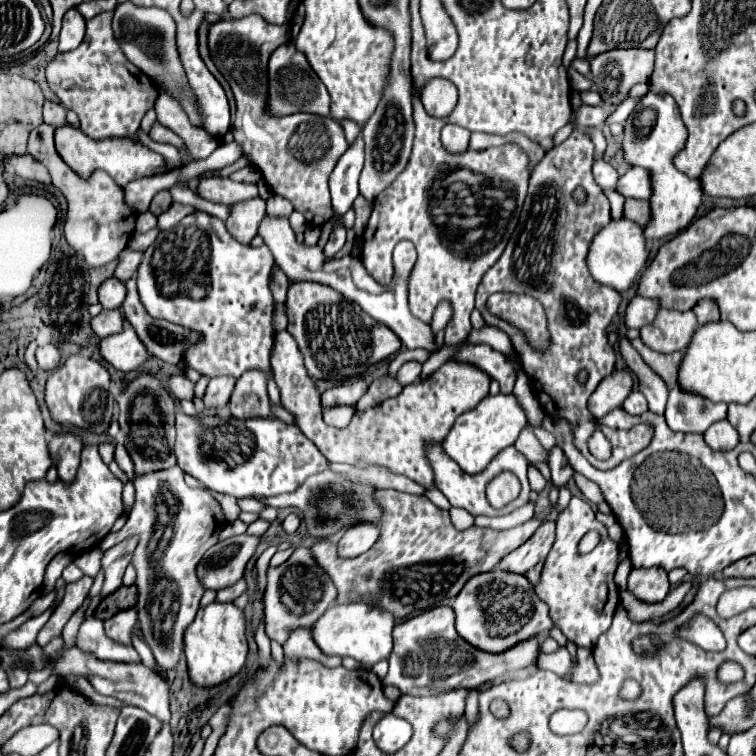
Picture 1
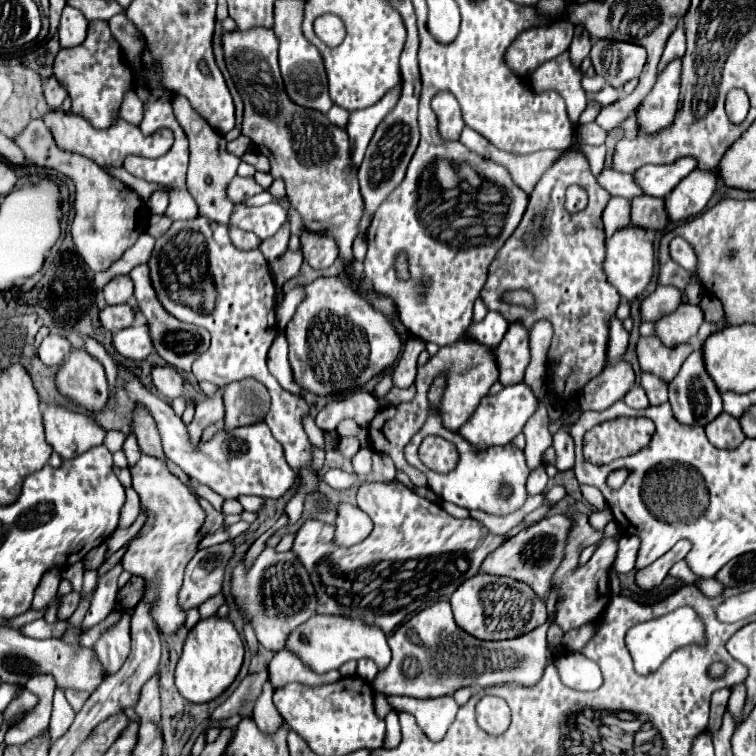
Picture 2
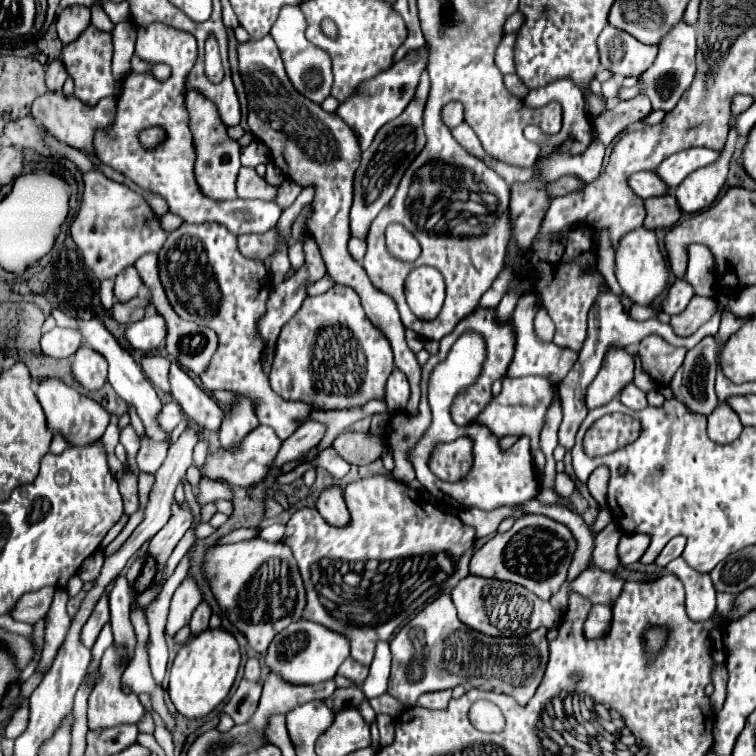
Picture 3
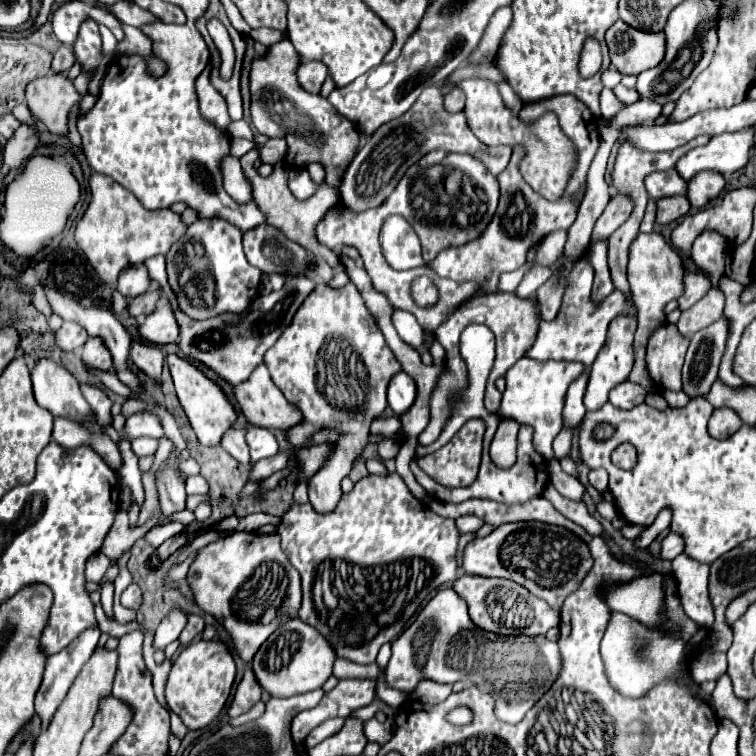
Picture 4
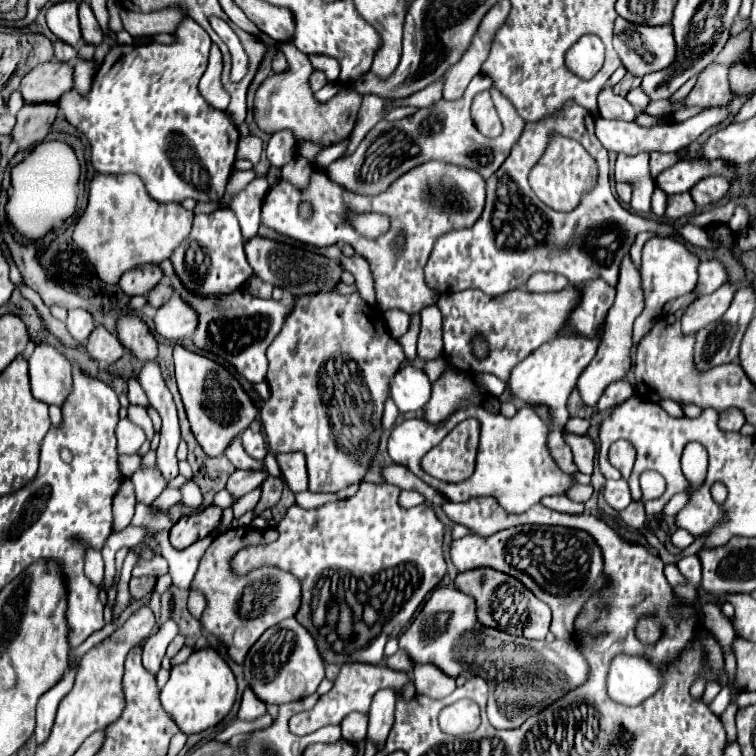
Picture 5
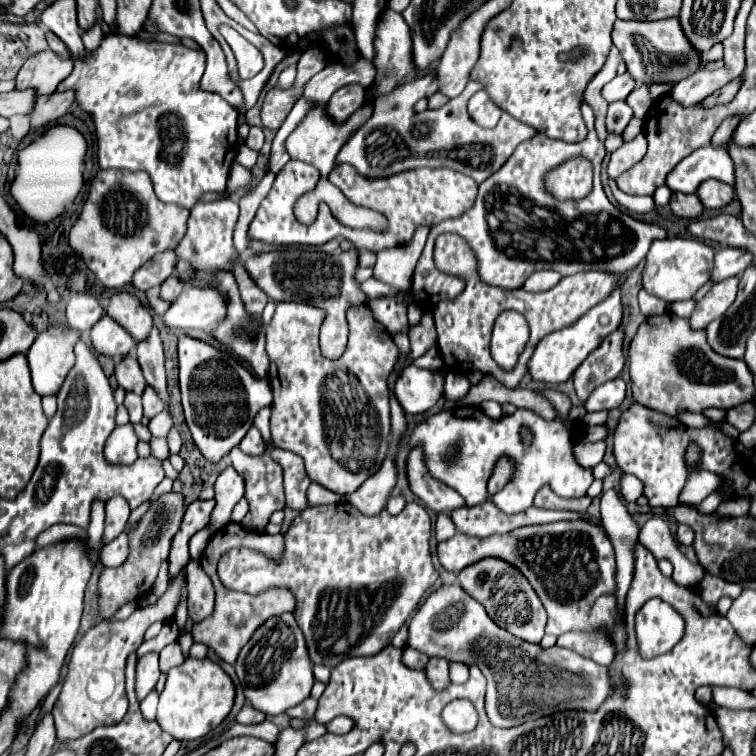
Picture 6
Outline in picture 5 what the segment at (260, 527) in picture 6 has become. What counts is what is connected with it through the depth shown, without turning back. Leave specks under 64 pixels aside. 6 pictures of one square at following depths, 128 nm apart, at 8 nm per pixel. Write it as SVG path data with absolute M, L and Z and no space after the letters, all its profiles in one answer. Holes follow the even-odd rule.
M236 438L236 440L226 448L224 454L226 454L226 458L228 458L228 460L238 468L238 470L248 470L248 468L258 470L258 472L266 470L262 460L254 460L254 458L250 458L250 456L244 452L244 448L242 448L242 444L240 444L238 438ZM268 474L268 480L264 480L264 484L260 486L262 496L260 496L260 500L258 500L256 508L254 508L254 514L260 516L264 510L274 508L274 506L278 504L280 496L282 496L282 488L284 488L282 478L280 478L280 476L272 476L272 474Z

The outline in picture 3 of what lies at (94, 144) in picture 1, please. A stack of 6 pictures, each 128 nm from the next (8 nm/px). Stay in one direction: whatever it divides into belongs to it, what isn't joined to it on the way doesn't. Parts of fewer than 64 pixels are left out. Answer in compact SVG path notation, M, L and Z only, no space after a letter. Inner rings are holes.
M46 92L38 96L32 104L32 118L40 120L44 128L60 142L78 148L82 152L94 152L92 148L92 138L96 128L106 128L114 120L114 108L116 108L116 98L104 98L100 104L88 106L82 100L76 100L74 96L64 96L62 92ZM148 128L140 134L140 142L146 146L146 148L154 148L158 142L164 140L164 132L162 128Z

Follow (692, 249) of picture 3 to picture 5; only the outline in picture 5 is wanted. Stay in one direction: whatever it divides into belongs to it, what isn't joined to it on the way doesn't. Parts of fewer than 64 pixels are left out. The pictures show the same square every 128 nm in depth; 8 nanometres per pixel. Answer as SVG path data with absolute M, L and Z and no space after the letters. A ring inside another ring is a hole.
M568 104L562 114L552 116L550 120L526 124L506 162L492 178L486 180L486 204L476 224L472 228L446 232L440 236L432 248L424 276L426 284L438 296L466 288L478 288L488 296L500 296L504 292L522 288L534 272L560 272L568 278L570 284L588 284L588 280L602 278L610 286L616 286L620 260L624 260L624 256L630 252L636 234L644 230L658 236L674 236L675 233L687 242L704 248L718 246L708 238L703 228L694 224L685 223L682 227L674 228L672 224L648 220L624 210L616 202L608 184L608 152L596 140L594 116L576 104ZM554 134L572 138L580 142L590 154L598 154L598 182L572 212L546 208L546 204L540 202L534 192L530 192L528 184L532 166L542 158ZM556 224L558 236L554 236Z

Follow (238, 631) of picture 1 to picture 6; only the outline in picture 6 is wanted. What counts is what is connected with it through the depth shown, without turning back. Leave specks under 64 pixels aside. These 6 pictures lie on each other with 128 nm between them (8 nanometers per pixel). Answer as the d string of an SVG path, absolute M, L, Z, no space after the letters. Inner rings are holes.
M186 658L184 664L172 668L166 676L166 686L158 702L156 722L174 740L180 742L196 740L214 730L228 716L232 706L234 706L234 682L230 680L230 676L208 658L204 660Z

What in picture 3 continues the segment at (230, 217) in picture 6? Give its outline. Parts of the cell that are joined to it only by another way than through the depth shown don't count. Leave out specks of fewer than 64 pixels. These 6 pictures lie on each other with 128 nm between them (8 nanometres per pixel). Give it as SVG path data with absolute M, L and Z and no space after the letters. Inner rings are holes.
M206 222L182 224L178 230L170 232L158 254L158 268L162 286L176 314L184 320L208 326L218 334L220 348L204 376L200 376L204 388L232 390L248 396L254 404L260 424L272 426L278 438L286 440L312 408L304 402L290 402L274 394L260 366L264 344L256 334L256 322L264 314L270 294L270 276L266 266L258 260L244 258L236 246L236 236L232 236L228 228L216 222Z

